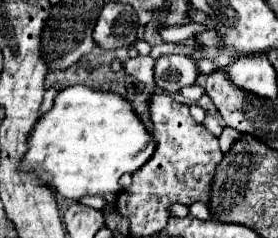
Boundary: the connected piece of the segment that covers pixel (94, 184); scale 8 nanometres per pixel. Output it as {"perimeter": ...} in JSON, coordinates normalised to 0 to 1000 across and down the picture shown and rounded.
{"perimeter":[[[263,357],[227,374],[191,450],[126,517],[97,576],[97,643],[76,668],[76,718],[133,735],[212,828],[277,845],[306,819],[363,819],[406,861],[428,811],[428,744],[442,727],[486,727],[550,651],[550,634],[550,576],[522,550],[478,450],[442,408],[392,382],[335,382],[306,357]]]}

